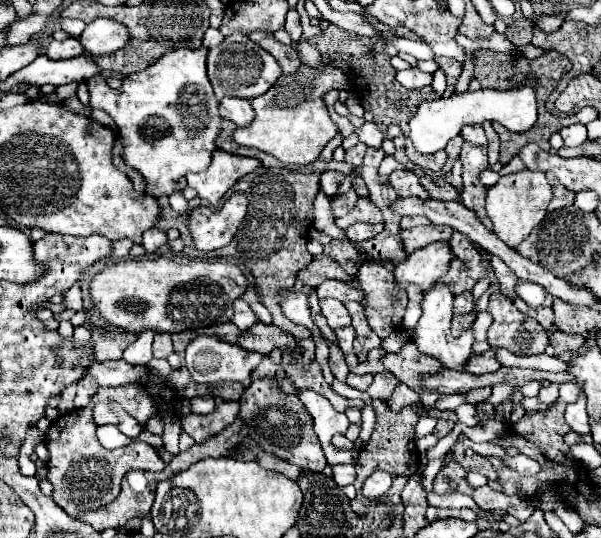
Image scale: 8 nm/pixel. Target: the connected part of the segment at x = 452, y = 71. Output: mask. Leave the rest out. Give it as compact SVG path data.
M442 58L442 60L436 60L440 64L440 68L446 72L446 78L448 78L448 88L444 92L444 96L450 96L454 92L454 86L456 86L456 80L462 72L462 64L458 64L456 60L450 60L450 58Z

